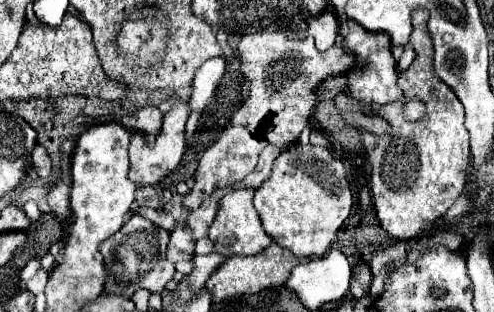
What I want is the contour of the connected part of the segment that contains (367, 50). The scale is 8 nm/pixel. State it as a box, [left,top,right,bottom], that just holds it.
[343,21,403,107]

